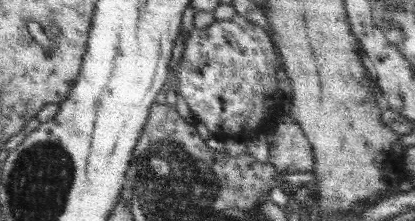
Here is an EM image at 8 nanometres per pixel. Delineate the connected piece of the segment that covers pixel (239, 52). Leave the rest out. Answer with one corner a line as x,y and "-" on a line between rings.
233,16
231,20
219,20
219,22
213,22
213,24
209,24
209,26
203,28
203,30
193,28
193,30
187,34
187,40
183,42
181,60
177,62
177,66
175,66
175,70
173,70
175,74
171,76
171,82
167,84
167,90
173,90
175,96
181,96
181,98
185,100
187,108
189,108
189,110
193,112
193,116
195,116
195,122
205,124
205,128
213,134
213,138
225,142
225,140
229,140
229,138
247,136
251,130
255,130
255,128
263,122
263,116
265,116
265,100
271,98
271,96
275,94
275,86
277,86
277,82
275,82
275,64
277,64
277,58
275,58
273,46
275,46
275,44
271,44
271,50
269,50
269,38
267,38
267,34
261,30
261,26
257,26
257,24
253,24
249,18
241,18
241,16

